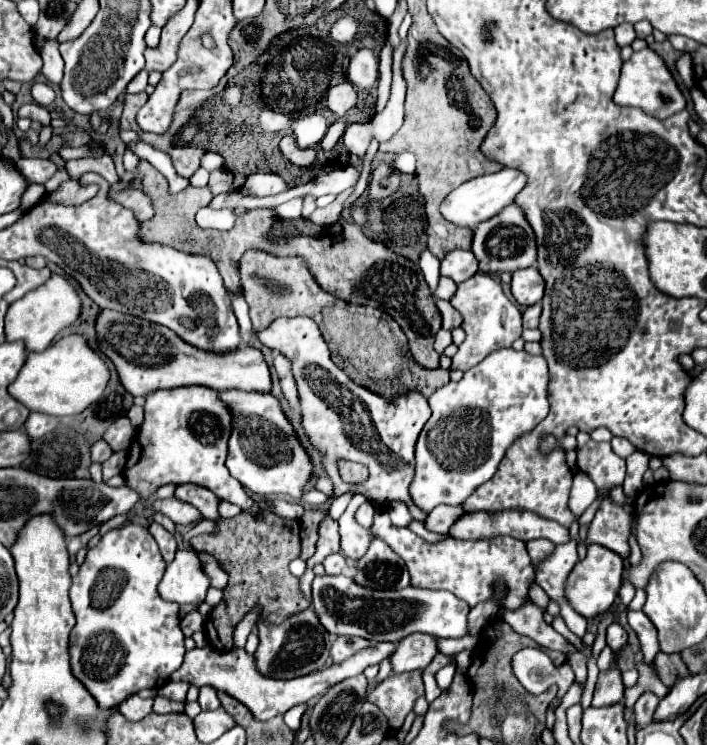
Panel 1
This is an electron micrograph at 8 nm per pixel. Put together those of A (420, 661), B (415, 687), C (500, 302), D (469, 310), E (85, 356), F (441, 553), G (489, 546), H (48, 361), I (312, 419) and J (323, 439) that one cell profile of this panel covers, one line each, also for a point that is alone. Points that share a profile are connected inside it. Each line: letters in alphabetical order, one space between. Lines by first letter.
A
B
C D
E H
F G
I J

